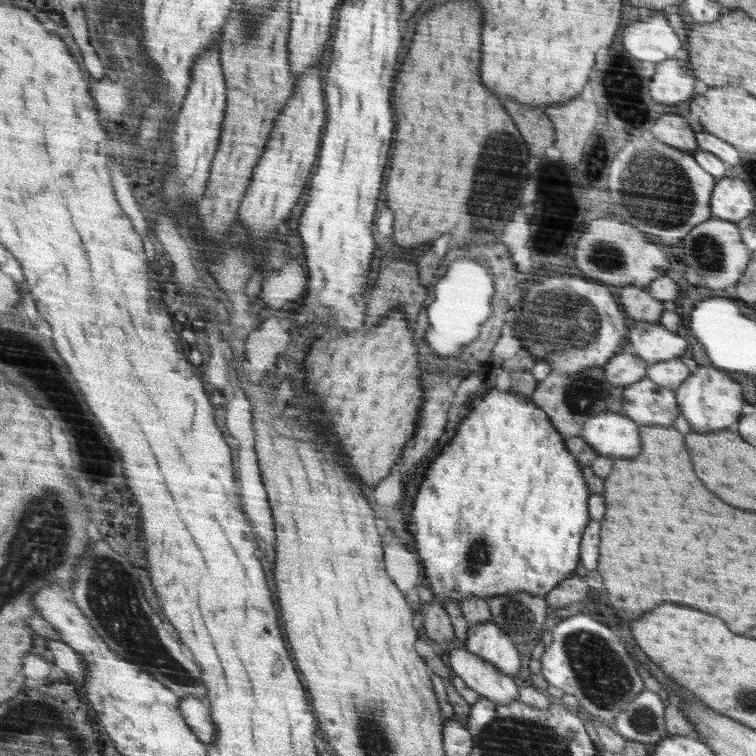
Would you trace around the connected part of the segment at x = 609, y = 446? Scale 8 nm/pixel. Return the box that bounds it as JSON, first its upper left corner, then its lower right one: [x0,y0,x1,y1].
[581,411,642,460]

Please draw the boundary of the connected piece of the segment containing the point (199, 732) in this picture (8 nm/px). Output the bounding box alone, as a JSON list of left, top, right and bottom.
[180,696,217,746]

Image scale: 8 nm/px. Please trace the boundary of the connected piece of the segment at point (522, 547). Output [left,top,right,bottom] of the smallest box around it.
[412,386,590,604]

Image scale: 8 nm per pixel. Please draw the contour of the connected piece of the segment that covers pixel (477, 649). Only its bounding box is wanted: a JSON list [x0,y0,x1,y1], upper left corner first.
[465,619,520,676]

